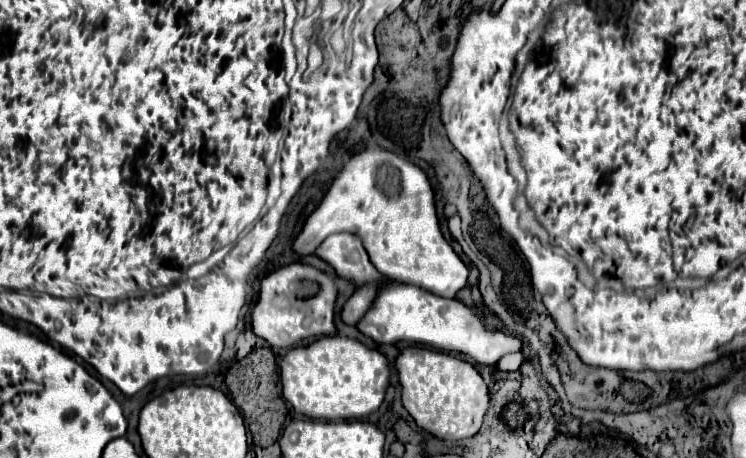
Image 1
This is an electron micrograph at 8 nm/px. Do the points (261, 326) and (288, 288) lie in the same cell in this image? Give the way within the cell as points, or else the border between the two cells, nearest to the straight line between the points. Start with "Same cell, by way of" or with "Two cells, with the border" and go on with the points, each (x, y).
Same cell, by way of (274, 309)

